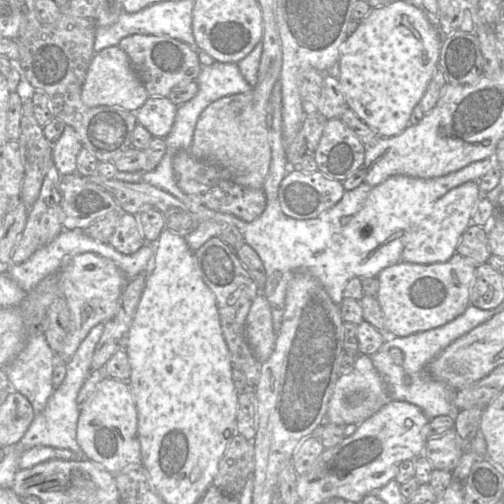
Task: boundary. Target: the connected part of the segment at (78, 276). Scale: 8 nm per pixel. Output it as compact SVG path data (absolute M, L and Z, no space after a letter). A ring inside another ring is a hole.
M91 252L74 256L58 271L59 293L70 310L71 330L63 349L56 354L56 360L67 362L95 325L114 317L118 299L127 283L128 280L111 260Z

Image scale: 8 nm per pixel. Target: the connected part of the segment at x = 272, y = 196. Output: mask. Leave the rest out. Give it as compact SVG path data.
M281 81L275 83L270 101L272 125L268 130L271 161L262 189L266 196L263 213L251 222L216 212L199 203L186 207L199 222L214 220L234 225L245 242L258 254L266 271L263 293L270 304L273 329L279 333L285 311L288 284L298 271L307 271L315 277L337 305L343 301L347 282L354 278L377 277L385 268L401 261L406 236L431 212L438 199L448 191L469 181L479 181L490 169L497 166L495 157L476 161L448 175L433 179L420 179L404 175L388 178L377 186L366 183L352 191L345 191L343 198L332 208L313 219L300 220L286 216L278 201L278 189L290 169L282 138Z

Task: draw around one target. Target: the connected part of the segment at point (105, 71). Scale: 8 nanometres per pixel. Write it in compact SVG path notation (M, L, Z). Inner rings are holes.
M117 45L94 54L81 90L81 100L88 107L118 106L135 112L149 97L146 88L132 69L127 54Z

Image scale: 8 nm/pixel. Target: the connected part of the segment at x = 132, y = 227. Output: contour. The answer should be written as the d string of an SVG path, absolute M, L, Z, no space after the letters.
M126 212L121 213L119 224L108 244L122 254L131 255L145 243L137 215L131 215Z

